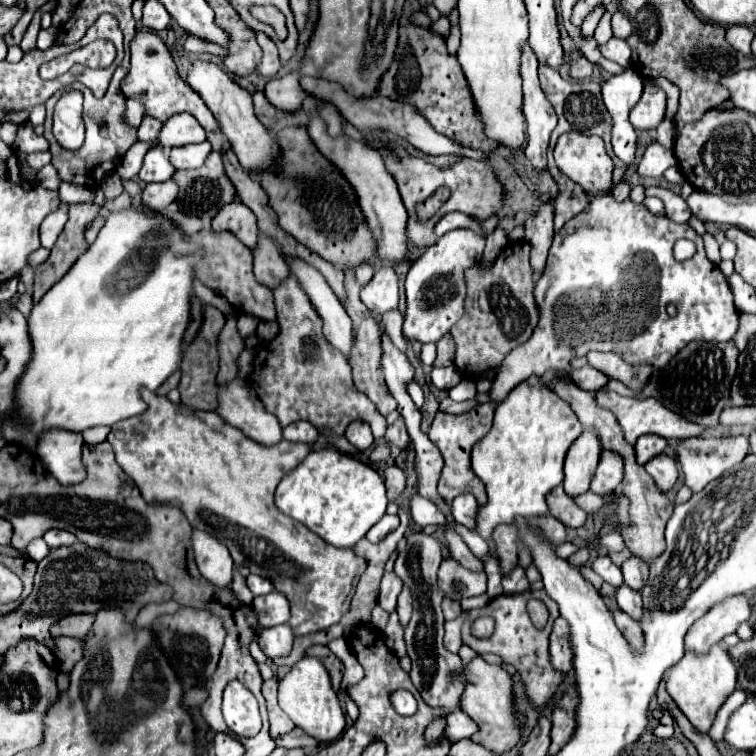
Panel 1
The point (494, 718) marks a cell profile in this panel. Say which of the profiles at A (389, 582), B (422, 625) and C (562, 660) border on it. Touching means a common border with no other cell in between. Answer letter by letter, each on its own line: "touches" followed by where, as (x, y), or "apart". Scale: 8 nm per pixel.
A: apart
B: touches (462, 691)
C: apart

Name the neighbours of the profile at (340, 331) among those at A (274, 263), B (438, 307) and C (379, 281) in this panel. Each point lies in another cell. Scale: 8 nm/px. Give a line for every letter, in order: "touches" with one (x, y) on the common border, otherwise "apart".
A: touches (288, 265)
B: apart
C: apart

